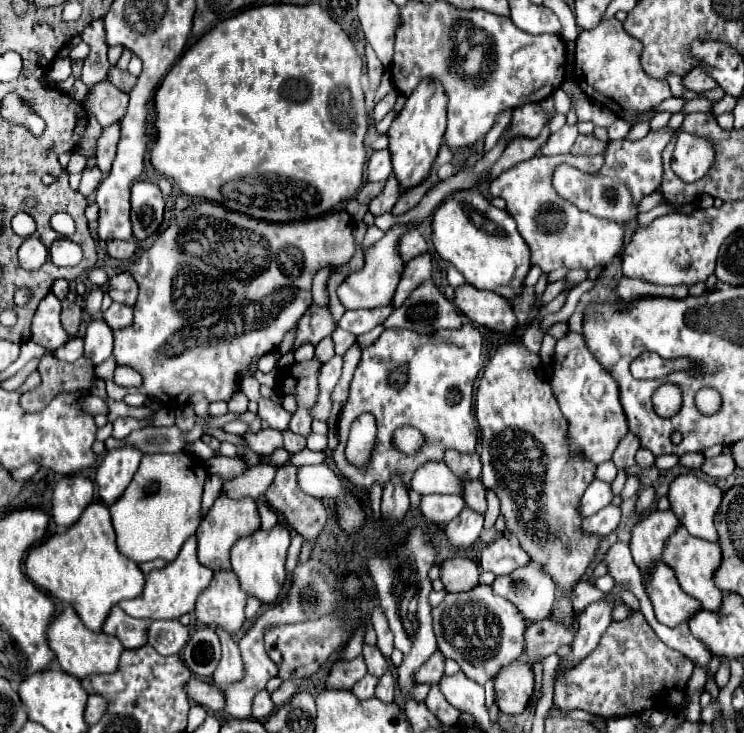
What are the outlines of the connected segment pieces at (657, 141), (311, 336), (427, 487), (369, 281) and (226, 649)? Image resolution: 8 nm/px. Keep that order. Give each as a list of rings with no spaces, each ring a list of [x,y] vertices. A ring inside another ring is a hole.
[[[665,129],[649,133],[641,141],[609,141],[605,165],[599,175],[587,175],[567,164],[559,165],[552,177],[552,185],[567,201],[577,205],[581,211],[587,211],[595,217],[611,219],[617,223],[625,223],[637,215],[637,201],[643,195],[649,195],[661,187],[661,151],[663,145],[669,143],[671,137],[665,137]],[[573,177],[573,179],[571,179]],[[633,183],[633,189],[631,189]]]
[[[309,307],[309,311],[301,317],[299,321],[299,331],[293,349],[297,349],[303,343],[313,343],[317,345],[323,337],[331,335],[335,331],[335,319],[329,309],[325,307]]]
[[[443,461],[423,463],[411,479],[411,489],[427,495],[427,493],[461,493],[461,481],[451,473],[451,469]]]
[[[397,225],[393,231],[393,241],[387,243],[387,249],[369,249],[365,253],[365,267],[357,273],[349,273],[347,281],[337,289],[337,295],[347,309],[375,309],[379,305],[387,305],[393,299],[399,275],[403,271],[403,261],[397,251],[397,241],[407,229],[409,227],[405,225]]]
[[[215,629],[215,633],[219,635],[221,639],[221,647],[223,647],[223,657],[213,673],[213,685],[219,689],[219,691],[225,691],[227,685],[233,685],[237,681],[243,679],[243,661],[241,661],[241,655],[239,655],[239,649],[237,649],[237,643],[231,639],[231,635],[223,629]]]

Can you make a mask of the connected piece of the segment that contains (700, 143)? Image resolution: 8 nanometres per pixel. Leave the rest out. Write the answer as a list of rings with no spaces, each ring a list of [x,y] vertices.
[[[679,133],[677,147],[673,151],[673,171],[677,177],[693,183],[707,175],[711,165],[715,165],[715,149],[711,141],[699,135]]]

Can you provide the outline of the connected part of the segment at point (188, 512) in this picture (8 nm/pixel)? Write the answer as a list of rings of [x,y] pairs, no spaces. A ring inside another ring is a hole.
[[[185,451],[143,455],[131,485],[113,505],[109,505],[119,551],[135,563],[153,559],[173,561],[183,543],[195,535],[203,519],[201,495],[205,479],[205,463]]]

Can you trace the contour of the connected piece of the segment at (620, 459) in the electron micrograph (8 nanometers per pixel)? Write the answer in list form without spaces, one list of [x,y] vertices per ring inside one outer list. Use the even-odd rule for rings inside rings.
[[[627,433],[623,441],[617,445],[611,461],[615,463],[617,469],[629,469],[635,465],[635,453],[639,449],[639,439],[633,437],[633,433]]]

